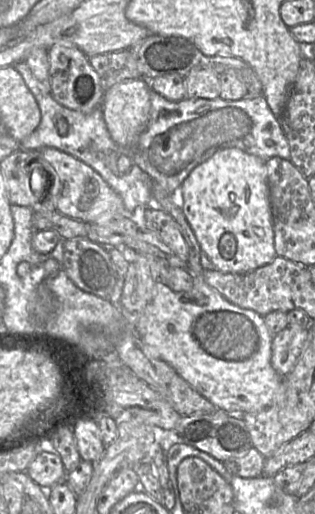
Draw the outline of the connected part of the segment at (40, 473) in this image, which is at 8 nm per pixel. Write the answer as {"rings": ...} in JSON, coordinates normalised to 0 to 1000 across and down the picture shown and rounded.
{"rings":[[[133,879],[92,903],[83,920],[124,946],[159,951],[206,934],[213,924],[190,887],[175,879]]]}

